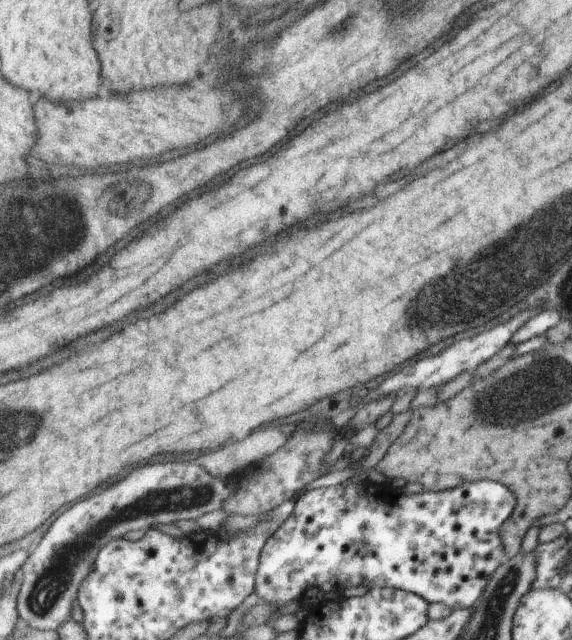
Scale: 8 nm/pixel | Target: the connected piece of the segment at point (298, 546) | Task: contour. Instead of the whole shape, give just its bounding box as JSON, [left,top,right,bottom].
[256,481,518,610]

